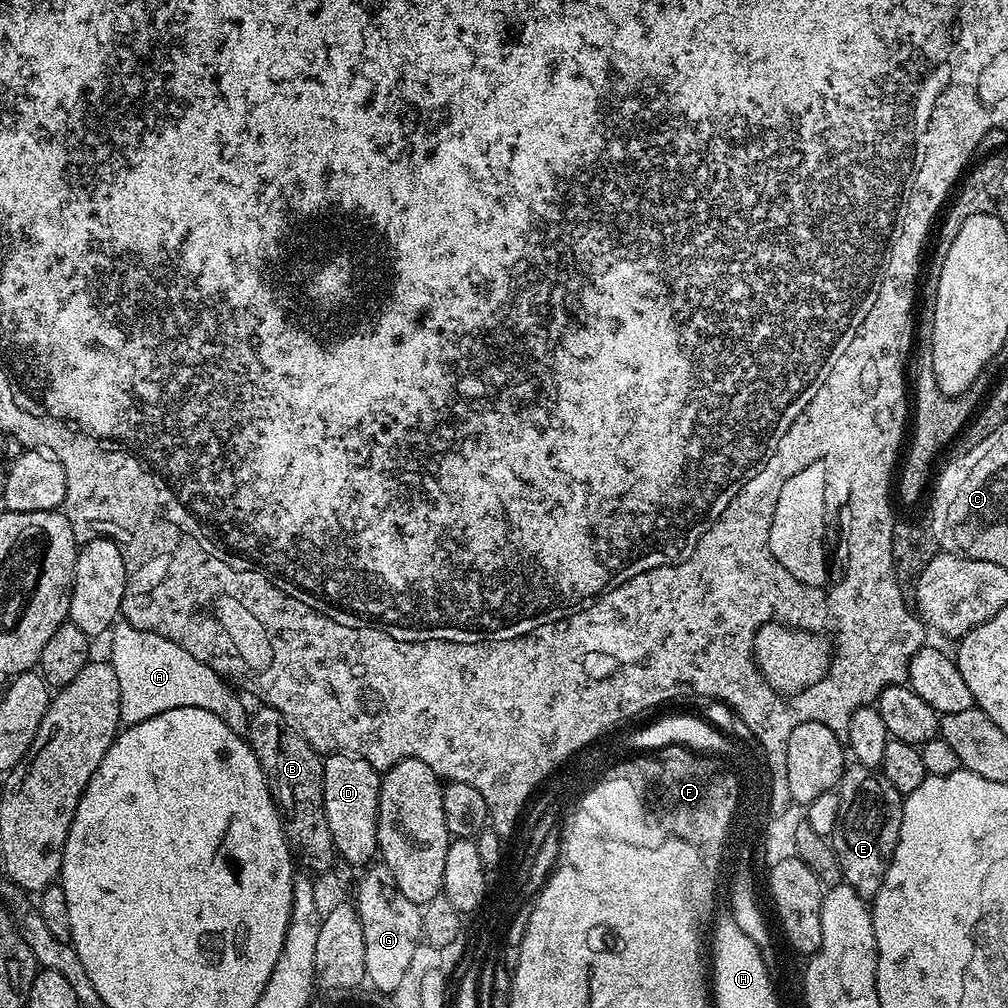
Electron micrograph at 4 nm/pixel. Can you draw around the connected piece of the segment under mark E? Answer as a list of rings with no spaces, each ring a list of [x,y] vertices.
[[[852,762],[840,777],[838,795],[838,822],[830,841],[837,854],[843,883],[849,884],[859,896],[874,898],[886,878],[898,842],[904,809],[902,793],[894,790],[875,767]]]

